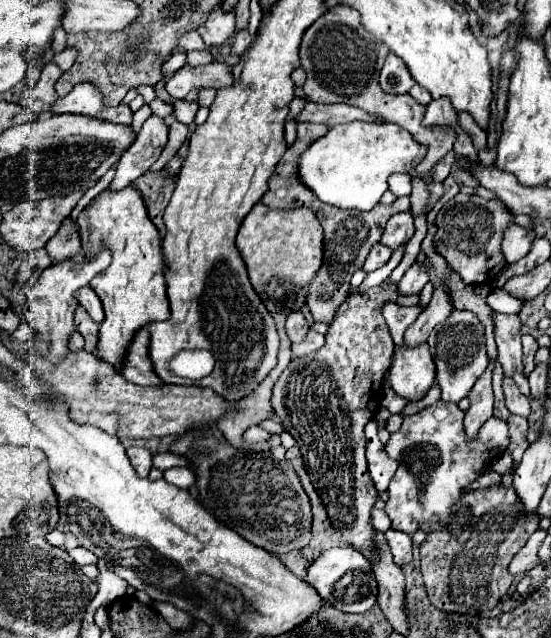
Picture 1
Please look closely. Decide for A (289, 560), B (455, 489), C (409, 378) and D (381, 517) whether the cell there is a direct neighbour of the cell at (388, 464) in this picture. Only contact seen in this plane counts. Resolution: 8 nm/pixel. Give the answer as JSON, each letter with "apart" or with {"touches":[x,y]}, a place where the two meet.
{"A":"apart","B":{"touches":[396,465]},"C":"apart","D":"apart"}

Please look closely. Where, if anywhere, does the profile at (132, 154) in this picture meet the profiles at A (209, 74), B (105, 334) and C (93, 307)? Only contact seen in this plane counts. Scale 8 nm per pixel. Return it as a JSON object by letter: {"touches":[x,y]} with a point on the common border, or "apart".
{"A":"apart","B":{"touches":[120,190]},"C":"apart"}

